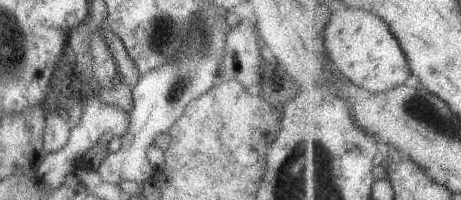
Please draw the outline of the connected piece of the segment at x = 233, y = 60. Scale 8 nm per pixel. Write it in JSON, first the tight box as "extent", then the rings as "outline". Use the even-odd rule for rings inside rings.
{"extent":[217,19,263,95],"outline":[[[247,19],[227,29],[217,75],[223,81],[238,81],[246,90],[258,95],[256,89],[261,85],[263,57],[258,50],[255,27],[245,21]]]}

